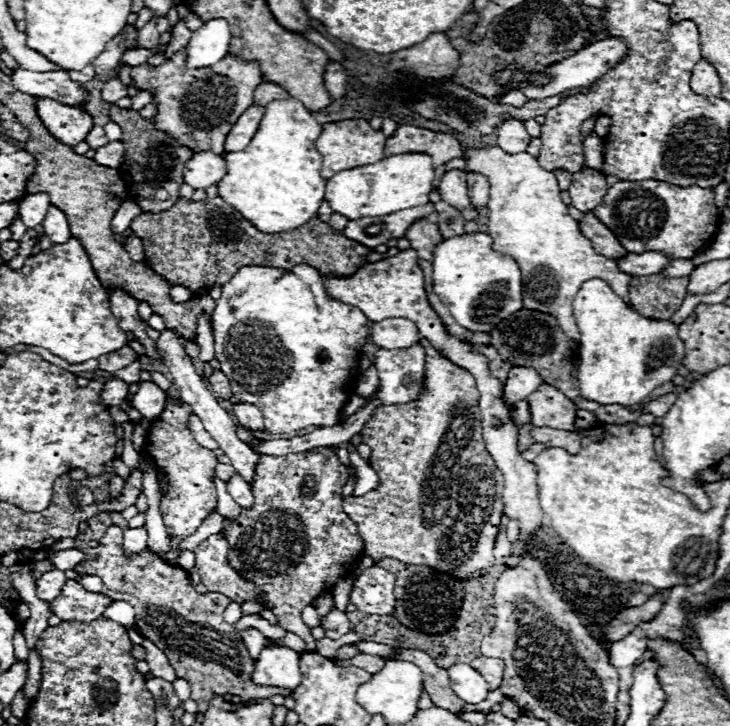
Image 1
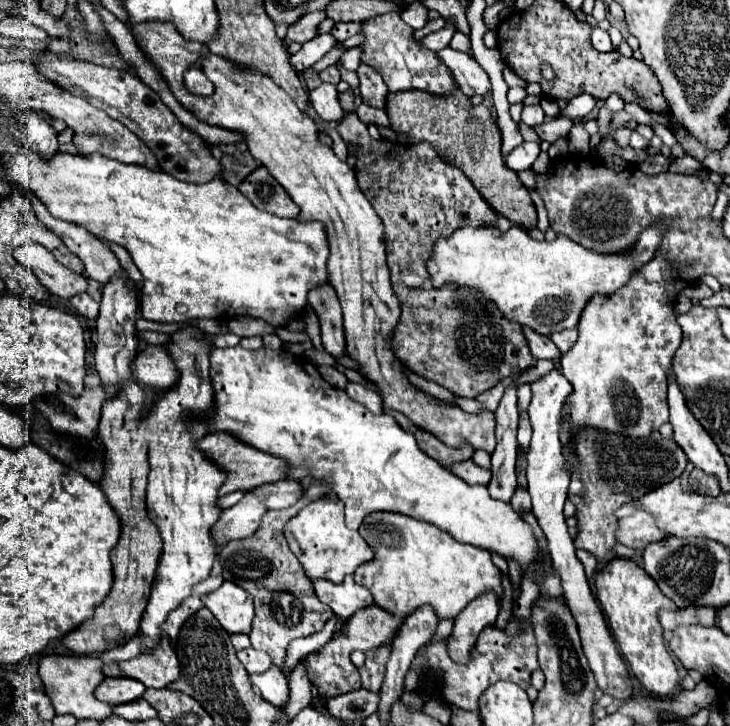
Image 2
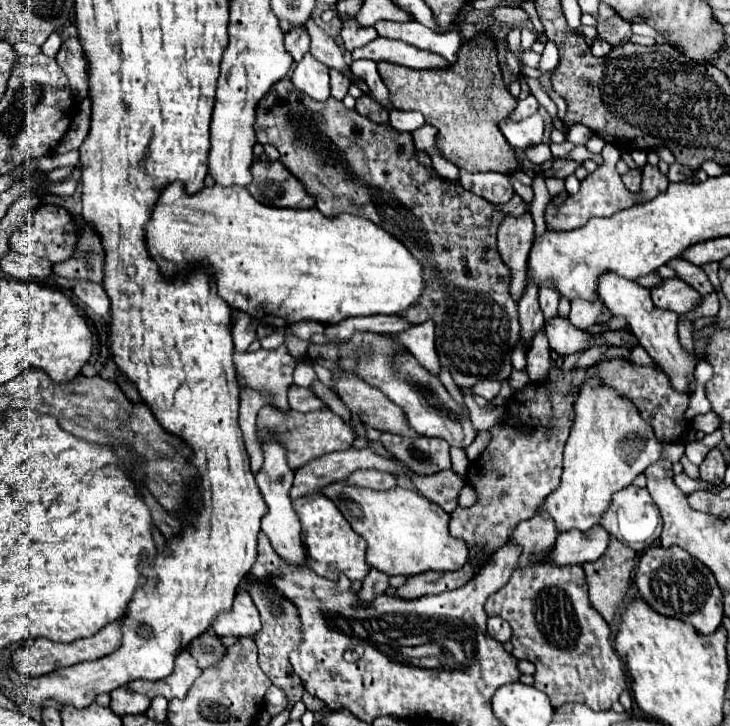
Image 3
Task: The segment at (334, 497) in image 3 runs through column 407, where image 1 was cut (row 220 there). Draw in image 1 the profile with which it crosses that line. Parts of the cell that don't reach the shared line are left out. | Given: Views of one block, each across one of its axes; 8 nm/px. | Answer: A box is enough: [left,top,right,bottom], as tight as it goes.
[464,146,632,342]

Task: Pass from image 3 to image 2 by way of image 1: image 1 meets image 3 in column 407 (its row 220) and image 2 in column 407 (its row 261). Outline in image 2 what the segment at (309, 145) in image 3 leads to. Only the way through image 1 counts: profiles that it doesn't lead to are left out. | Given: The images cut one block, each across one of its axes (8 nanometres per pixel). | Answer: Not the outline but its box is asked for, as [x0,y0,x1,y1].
[336,112,534,398]

